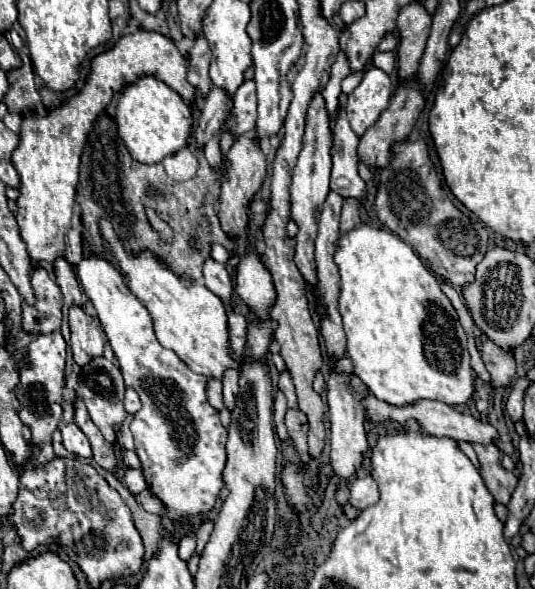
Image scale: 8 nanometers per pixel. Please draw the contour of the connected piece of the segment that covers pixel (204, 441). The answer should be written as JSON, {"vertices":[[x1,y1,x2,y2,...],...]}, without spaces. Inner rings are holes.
{"vertices":[[99,256,83,258,79,266,73,268,75,276,79,278,85,294,93,302,97,316,101,320,101,326,109,338,109,344,115,352,115,358,119,360,119,368,123,372,125,384,131,386,139,398,141,398,141,410,133,416,131,422,131,434,135,440,135,454,139,456,143,478,155,498,161,500,165,506,165,514,175,524,181,524,183,528,195,528,197,522,215,508,215,502,219,498,219,492,223,490,223,468,225,468,225,442,227,442,227,428,219,420,219,412,209,404,205,386,207,378,201,374,195,374,173,350,163,348,153,332,153,322,147,312,147,308,131,294,127,288,123,274,109,264,107,260]]}

